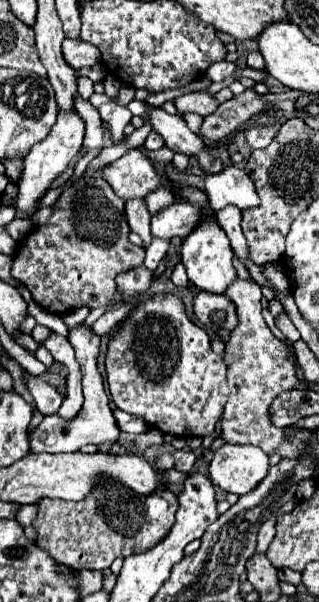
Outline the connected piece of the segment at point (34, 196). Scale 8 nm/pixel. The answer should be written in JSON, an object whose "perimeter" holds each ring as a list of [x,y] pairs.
{"perimeter":[[[59,111],[57,121],[55,121],[53,129],[49,131],[49,137],[45,137],[45,141],[39,141],[39,145],[33,145],[33,149],[25,157],[25,169],[21,175],[19,195],[17,195],[17,209],[29,211],[29,213],[35,211],[35,205],[45,195],[51,181],[61,171],[65,171],[69,161],[79,153],[79,149],[83,145],[83,135],[85,135],[85,121],[77,113],[61,113]]]}

